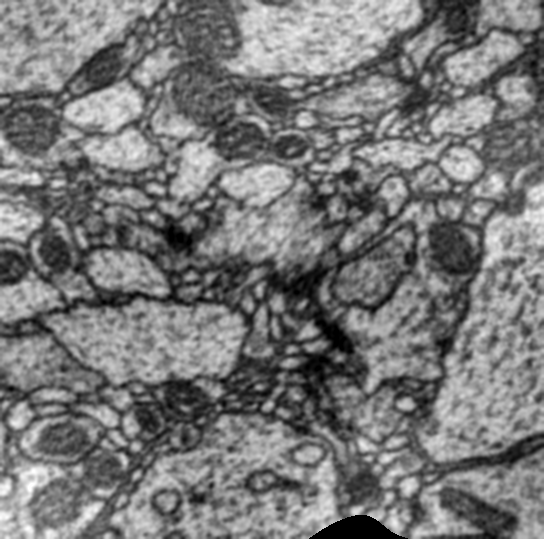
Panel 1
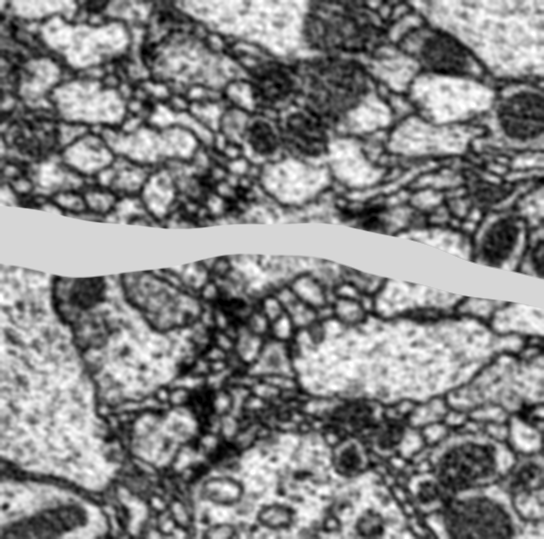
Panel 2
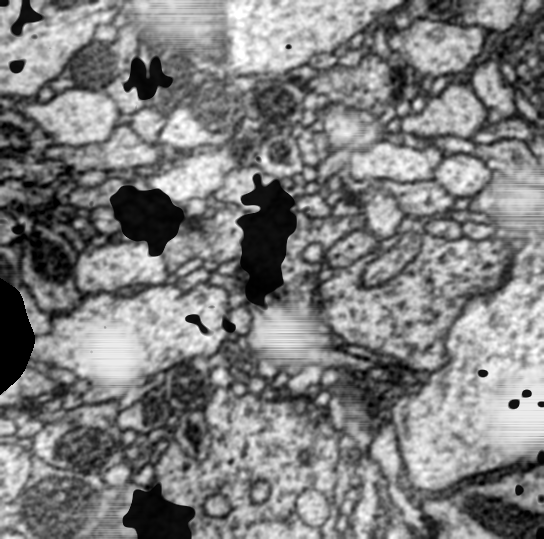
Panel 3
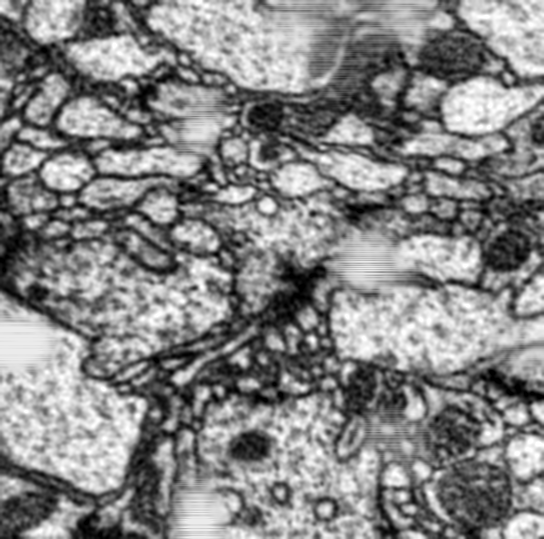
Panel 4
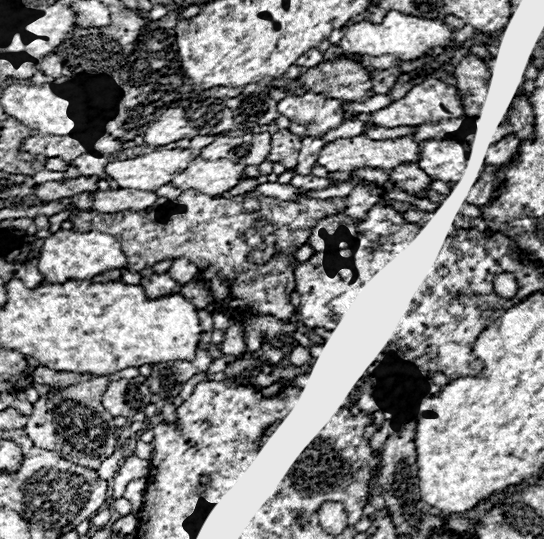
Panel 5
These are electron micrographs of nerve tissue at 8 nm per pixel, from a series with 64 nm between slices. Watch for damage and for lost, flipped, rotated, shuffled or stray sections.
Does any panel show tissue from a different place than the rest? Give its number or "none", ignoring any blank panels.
none

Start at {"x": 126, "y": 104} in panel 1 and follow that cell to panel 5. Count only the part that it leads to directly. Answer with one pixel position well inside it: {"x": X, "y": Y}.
{"x": 59, "y": 108}

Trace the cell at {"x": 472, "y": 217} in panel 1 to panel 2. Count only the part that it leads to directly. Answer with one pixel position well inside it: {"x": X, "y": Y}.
{"x": 73, "y": 203}

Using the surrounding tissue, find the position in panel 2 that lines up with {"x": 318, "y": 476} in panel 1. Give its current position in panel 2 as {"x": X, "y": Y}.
{"x": 217, "y": 517}

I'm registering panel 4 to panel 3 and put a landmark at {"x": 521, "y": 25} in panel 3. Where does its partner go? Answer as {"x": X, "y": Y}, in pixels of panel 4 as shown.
{"x": 20, "y": 38}

